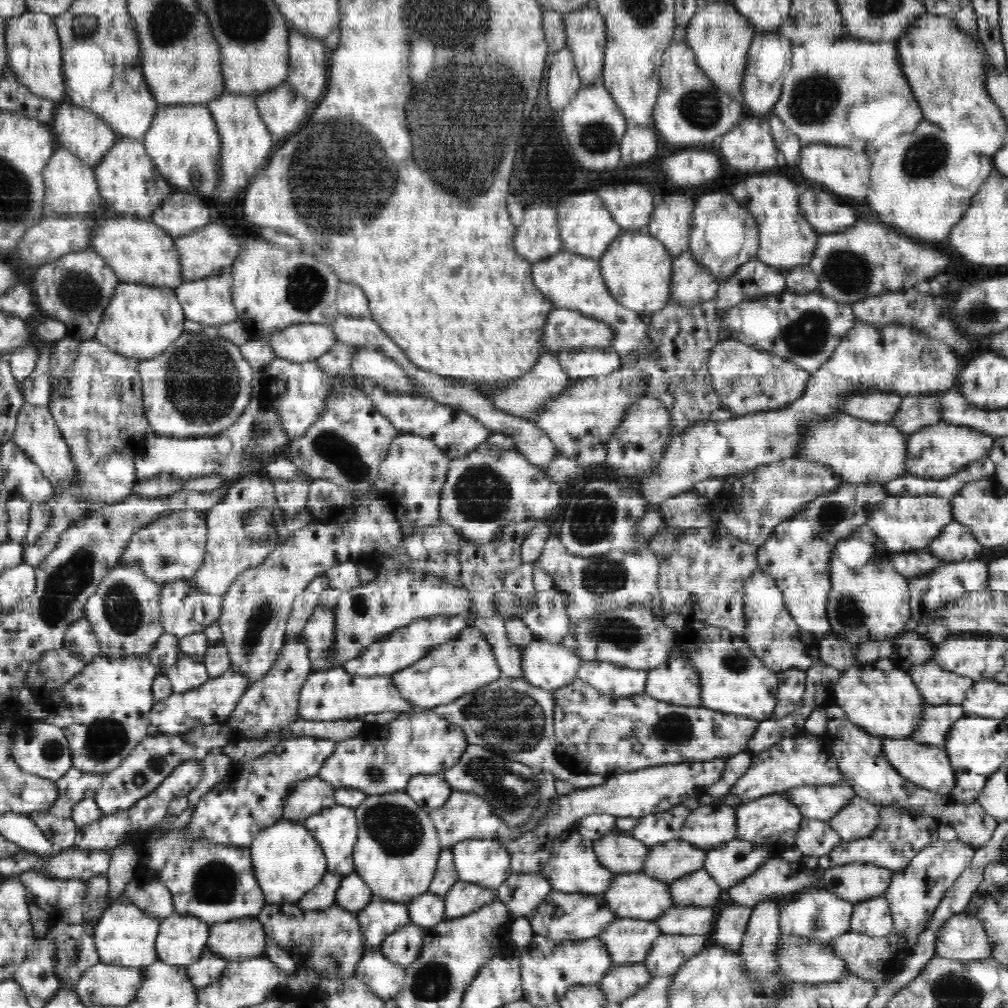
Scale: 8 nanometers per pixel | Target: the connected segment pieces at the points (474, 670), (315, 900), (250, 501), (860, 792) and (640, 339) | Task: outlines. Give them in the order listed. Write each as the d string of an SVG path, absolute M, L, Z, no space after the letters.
M468 626L458 639L430 649L424 658L392 675L392 682L400 696L417 710L433 709L494 682L496 678L501 678L501 672L490 643L477 628Z
M327 872L324 878L313 890L310 890L300 901L298 907L302 911L313 912L330 908L335 904L336 892L344 880L344 875Z
M245 475L226 490L224 498L205 512L207 523L206 554L202 566L196 570L192 581L200 592L224 596L232 586L232 582L240 576L240 572L254 568L268 558L280 545L277 536L270 536L268 543L257 542L247 530L248 516L262 506L276 508L277 500L274 492L274 483L266 478Z
M837 704L825 709L828 724L824 737L832 741L831 752L834 761L838 763L840 772L859 797L869 800L872 804L892 805L896 809L934 817L955 830L955 839L973 848L981 847L990 840L999 821L988 816L977 801L954 804L953 798L948 794L936 794L905 780L883 755L881 737L871 735L854 724Z
M562 250L533 263L531 273L535 287L552 303L553 308L577 310L584 316L595 318L611 326L615 331L607 349L616 351L622 360L634 351L651 353L647 324L640 319L639 313L628 310L611 295L604 282L598 259Z

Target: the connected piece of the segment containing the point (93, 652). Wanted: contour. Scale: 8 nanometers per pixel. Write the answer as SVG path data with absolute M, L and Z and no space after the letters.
M85 616L69 624L65 630L63 648L73 651L87 664L90 664L98 654L102 654L92 624Z

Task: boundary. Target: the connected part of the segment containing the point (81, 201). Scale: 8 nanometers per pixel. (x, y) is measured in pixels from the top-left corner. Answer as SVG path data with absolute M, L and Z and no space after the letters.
M57 145L54 154L43 168L45 209L50 215L95 214L105 210L103 197L98 190L94 168L82 162L68 149Z

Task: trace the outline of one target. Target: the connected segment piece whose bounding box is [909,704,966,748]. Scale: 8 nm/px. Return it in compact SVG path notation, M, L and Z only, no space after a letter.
M924 705L921 710L922 718L909 736L910 739L920 744L936 745L942 748L948 731L956 719L965 714L962 705Z

